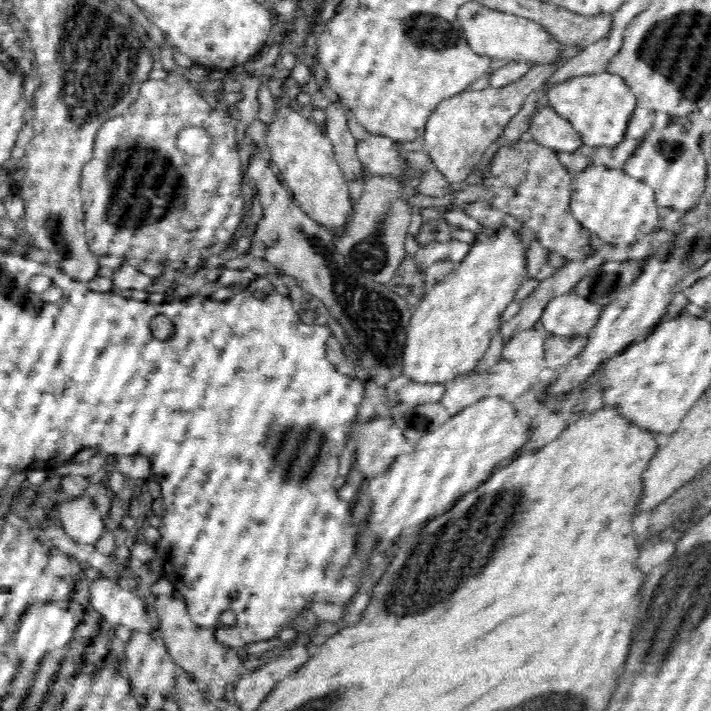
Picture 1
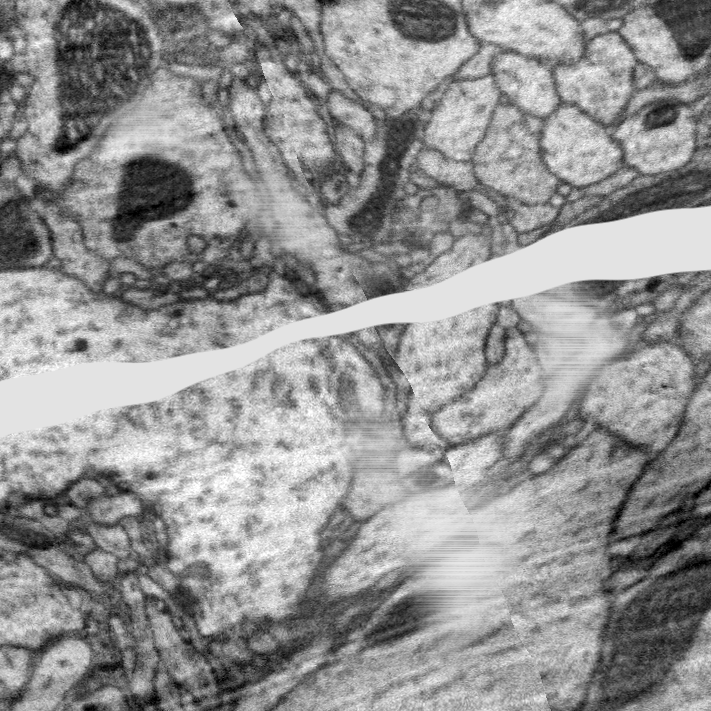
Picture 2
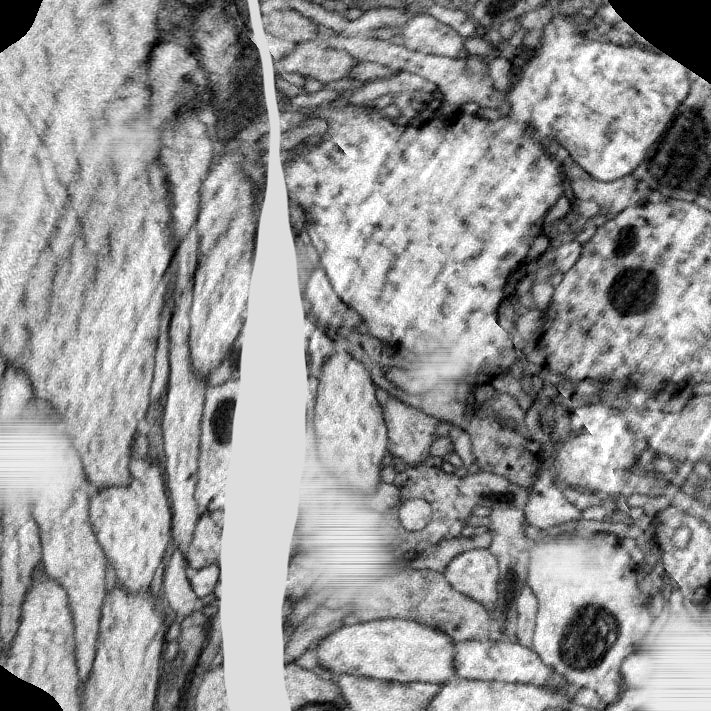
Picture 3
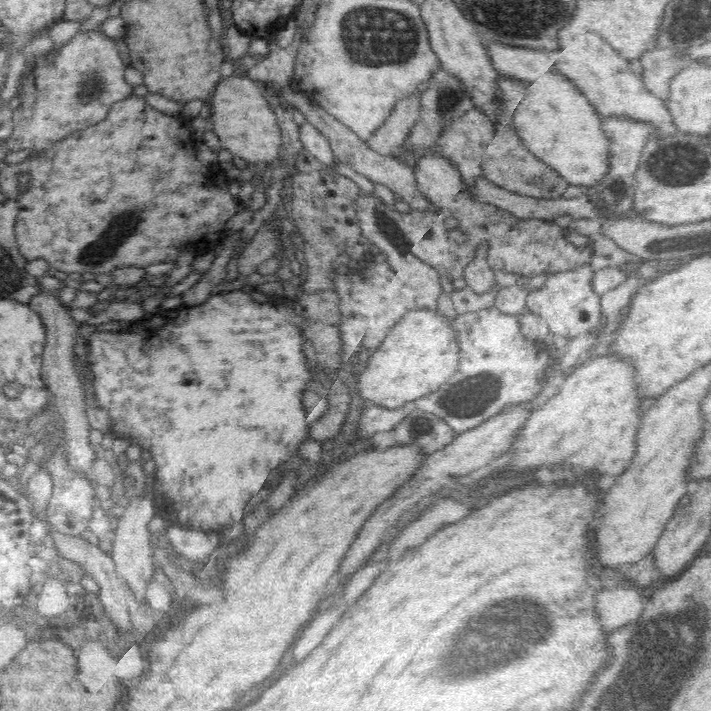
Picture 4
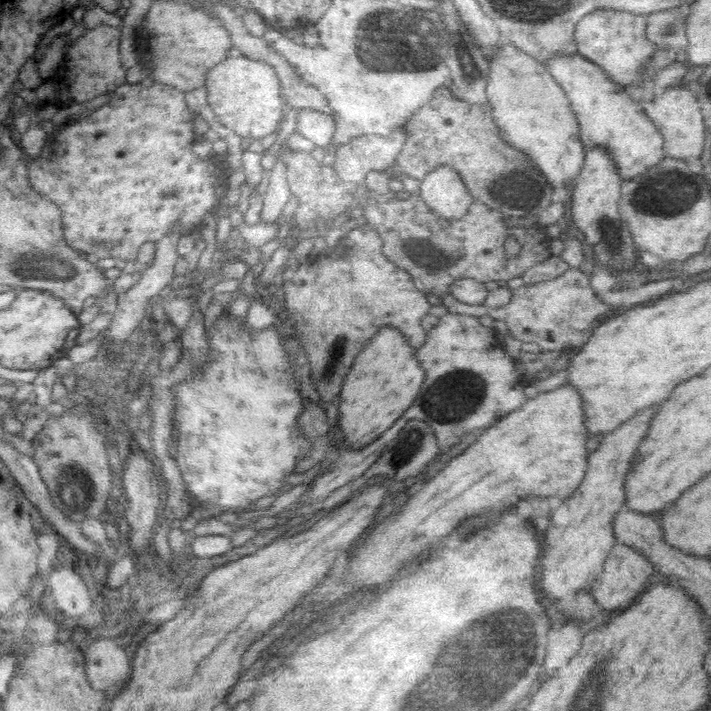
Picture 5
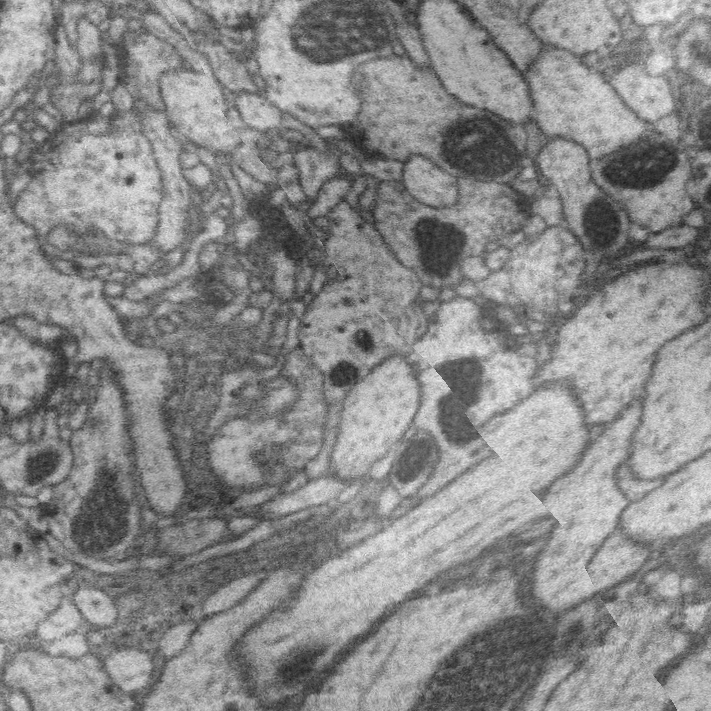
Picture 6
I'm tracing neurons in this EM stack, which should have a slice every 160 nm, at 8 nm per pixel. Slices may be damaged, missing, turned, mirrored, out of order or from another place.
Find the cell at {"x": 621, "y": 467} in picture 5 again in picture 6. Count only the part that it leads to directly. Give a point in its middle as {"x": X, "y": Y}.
{"x": 578, "y": 516}

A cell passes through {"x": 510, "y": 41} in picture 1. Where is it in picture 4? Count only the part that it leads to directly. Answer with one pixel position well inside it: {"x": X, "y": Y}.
{"x": 599, "y": 72}

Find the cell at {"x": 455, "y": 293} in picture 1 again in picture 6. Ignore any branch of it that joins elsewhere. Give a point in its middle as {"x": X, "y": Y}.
{"x": 378, "y": 411}

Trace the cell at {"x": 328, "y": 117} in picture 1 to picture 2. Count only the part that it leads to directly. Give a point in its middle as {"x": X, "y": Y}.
{"x": 350, "y": 146}

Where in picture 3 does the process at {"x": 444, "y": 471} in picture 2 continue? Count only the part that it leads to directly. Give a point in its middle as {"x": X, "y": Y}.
{"x": 235, "y": 362}

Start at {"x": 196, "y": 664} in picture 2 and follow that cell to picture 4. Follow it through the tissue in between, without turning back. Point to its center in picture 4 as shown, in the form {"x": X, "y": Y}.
{"x": 133, "y": 554}

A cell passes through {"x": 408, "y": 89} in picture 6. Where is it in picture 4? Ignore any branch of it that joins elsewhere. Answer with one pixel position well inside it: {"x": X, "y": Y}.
{"x": 469, "y": 147}

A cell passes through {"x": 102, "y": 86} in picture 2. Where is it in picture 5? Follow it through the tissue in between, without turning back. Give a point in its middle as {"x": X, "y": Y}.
{"x": 93, "y": 65}

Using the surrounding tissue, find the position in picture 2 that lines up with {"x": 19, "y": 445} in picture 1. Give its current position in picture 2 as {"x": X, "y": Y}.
{"x": 19, "y": 484}

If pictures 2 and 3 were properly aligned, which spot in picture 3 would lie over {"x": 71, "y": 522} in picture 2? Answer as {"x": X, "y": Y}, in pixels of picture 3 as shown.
{"x": 467, "y": 46}

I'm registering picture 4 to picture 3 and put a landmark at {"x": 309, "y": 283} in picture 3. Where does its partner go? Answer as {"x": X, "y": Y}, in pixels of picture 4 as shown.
{"x": 350, "y": 441}

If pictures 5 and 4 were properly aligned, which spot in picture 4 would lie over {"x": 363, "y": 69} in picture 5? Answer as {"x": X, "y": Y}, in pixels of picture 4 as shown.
{"x": 337, "y": 68}

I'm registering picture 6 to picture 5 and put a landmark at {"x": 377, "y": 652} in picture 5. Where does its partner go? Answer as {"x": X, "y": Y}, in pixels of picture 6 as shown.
{"x": 389, "y": 673}

